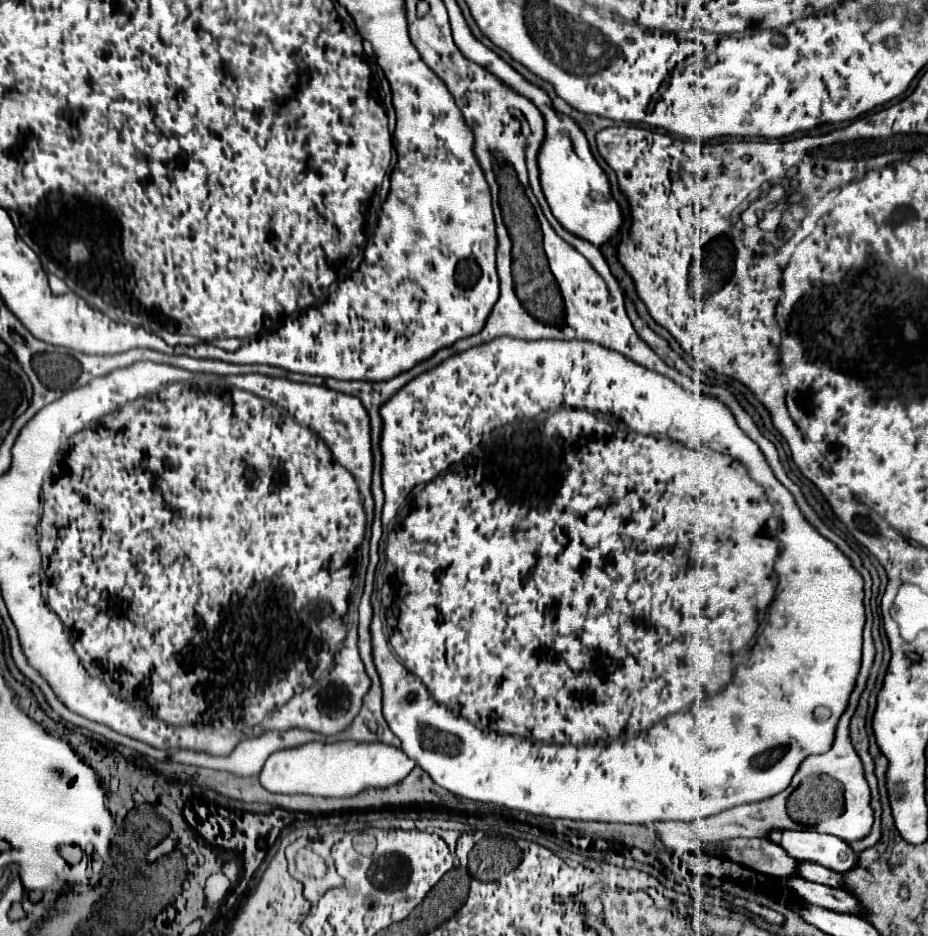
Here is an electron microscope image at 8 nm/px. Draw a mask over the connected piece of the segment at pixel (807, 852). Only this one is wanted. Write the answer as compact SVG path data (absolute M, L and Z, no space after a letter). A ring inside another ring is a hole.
M781 830L773 832L769 838L799 862L813 862L841 874L857 866L857 852L853 852L847 842L831 834L819 834L813 830Z

